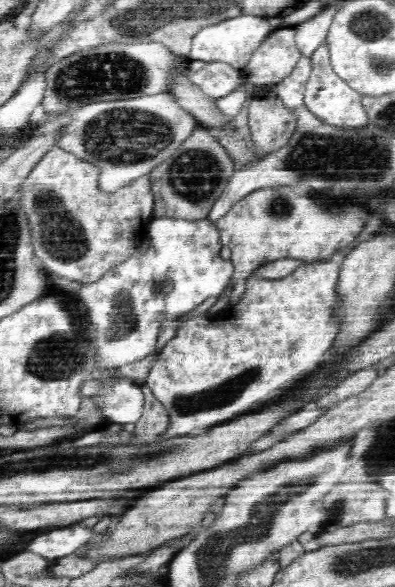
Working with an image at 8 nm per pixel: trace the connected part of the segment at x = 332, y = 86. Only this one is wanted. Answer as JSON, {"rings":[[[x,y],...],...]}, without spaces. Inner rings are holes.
{"rings":[[[324,40],[310,57],[312,71],[310,79],[306,82],[304,91],[304,103],[308,111],[312,115],[316,115],[318,119],[325,120],[326,123],[334,127],[354,129],[365,127],[370,121],[362,105],[362,96],[333,72],[329,57],[328,46],[326,46],[326,40]]]}

